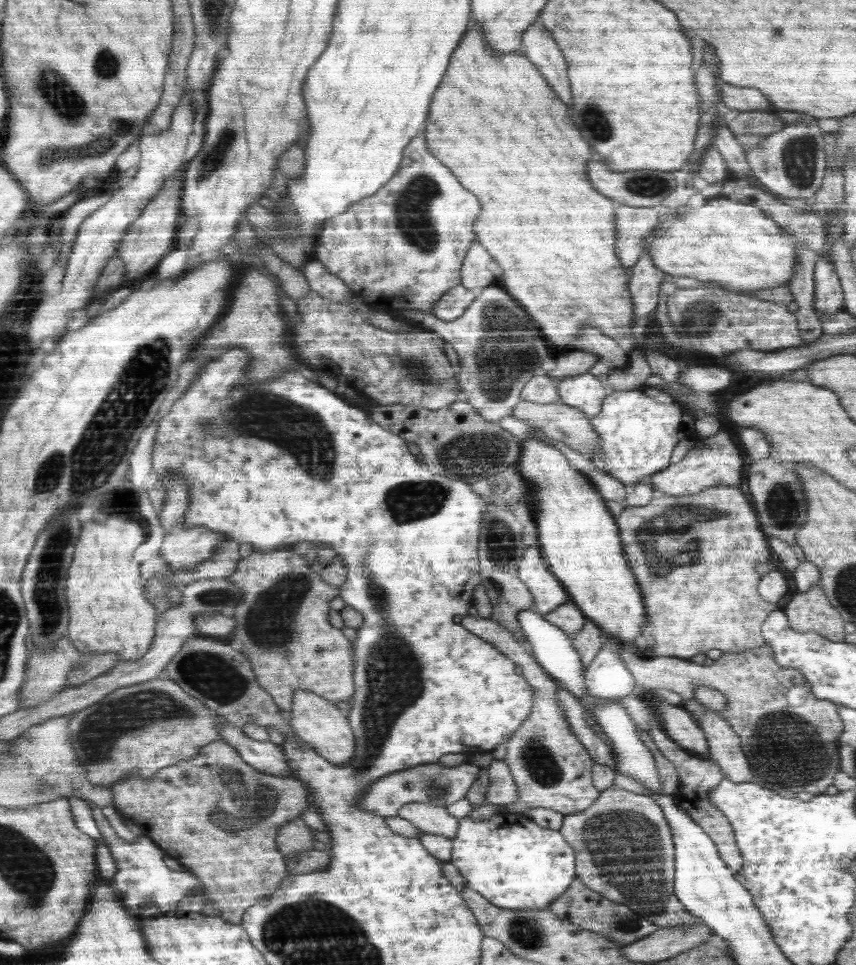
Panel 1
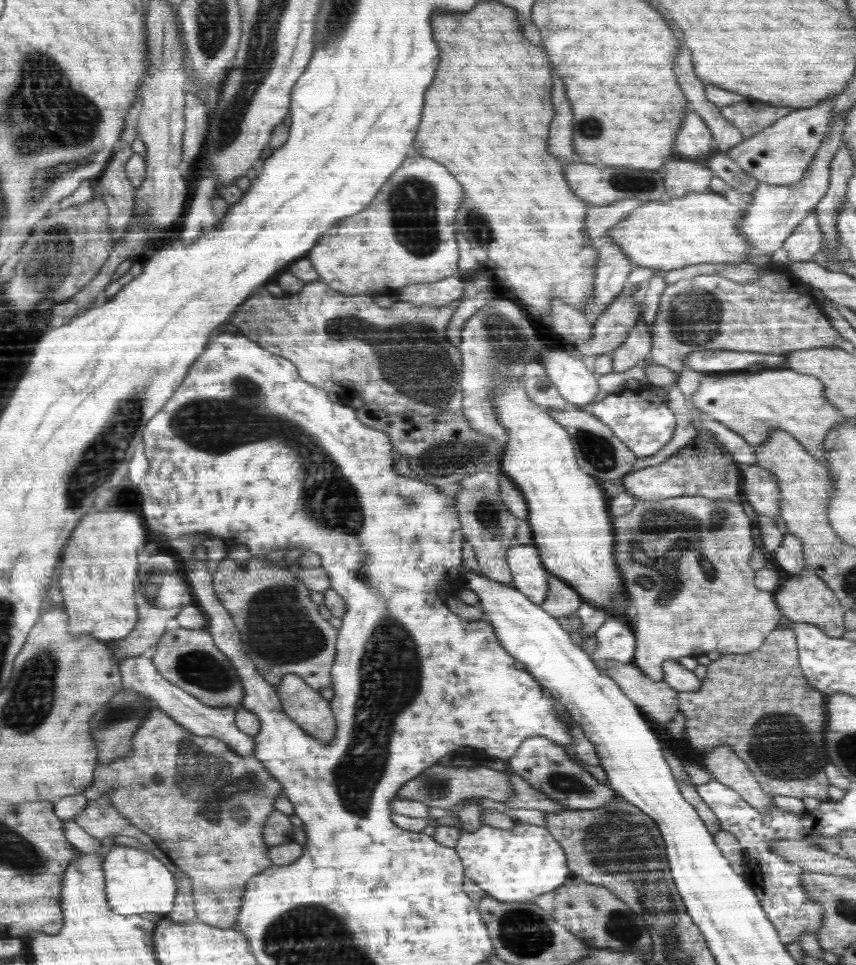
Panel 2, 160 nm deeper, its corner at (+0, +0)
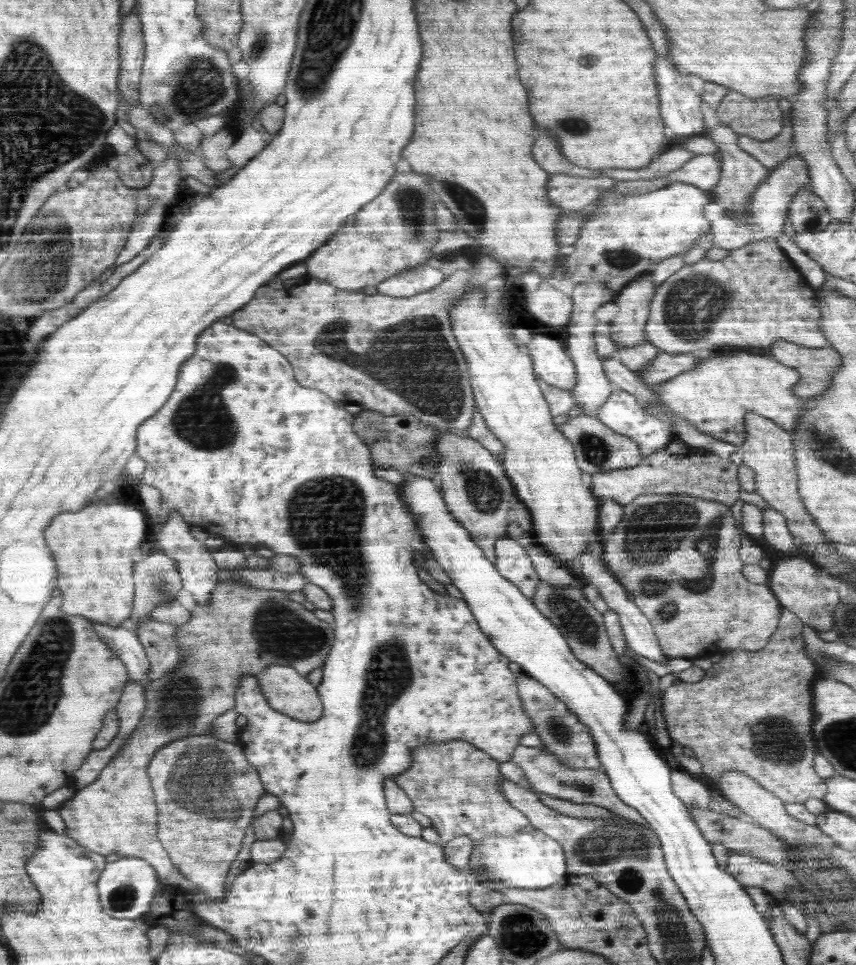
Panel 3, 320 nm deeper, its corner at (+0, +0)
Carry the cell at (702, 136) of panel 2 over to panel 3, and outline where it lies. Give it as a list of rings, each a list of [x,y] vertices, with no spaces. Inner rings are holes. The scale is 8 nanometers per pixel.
[[[658,56],[658,64],[654,64],[654,72],[658,72],[658,84],[662,84],[662,116],[666,116],[666,137],[678,144],[692,136],[706,136],[704,118],[700,112],[702,101],[700,95],[690,87],[689,75],[676,72],[672,64],[662,56]]]

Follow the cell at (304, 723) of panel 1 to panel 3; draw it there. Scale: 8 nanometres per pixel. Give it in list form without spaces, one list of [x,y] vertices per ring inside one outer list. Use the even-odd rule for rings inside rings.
[[[280,664],[269,666],[257,679],[270,708],[297,721],[314,722],[324,716],[324,702],[317,688],[296,669]]]

